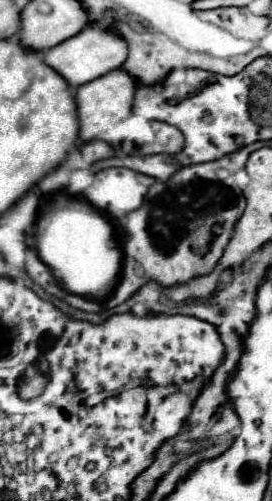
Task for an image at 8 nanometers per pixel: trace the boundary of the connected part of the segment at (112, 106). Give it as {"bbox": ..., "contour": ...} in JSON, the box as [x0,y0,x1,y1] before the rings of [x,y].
{"bbox":[75,68,137,140],"contour":[[[121,68],[107,72],[103,78],[95,78],[95,82],[87,82],[87,84],[79,86],[77,88],[77,94],[75,94],[79,122],[81,122],[79,136],[83,140],[97,138],[107,128],[111,128],[113,124],[117,124],[123,118],[127,118],[131,114],[131,108],[133,108],[135,90],[137,90],[135,78],[131,74],[127,74],[125,70],[121,70]]]}

